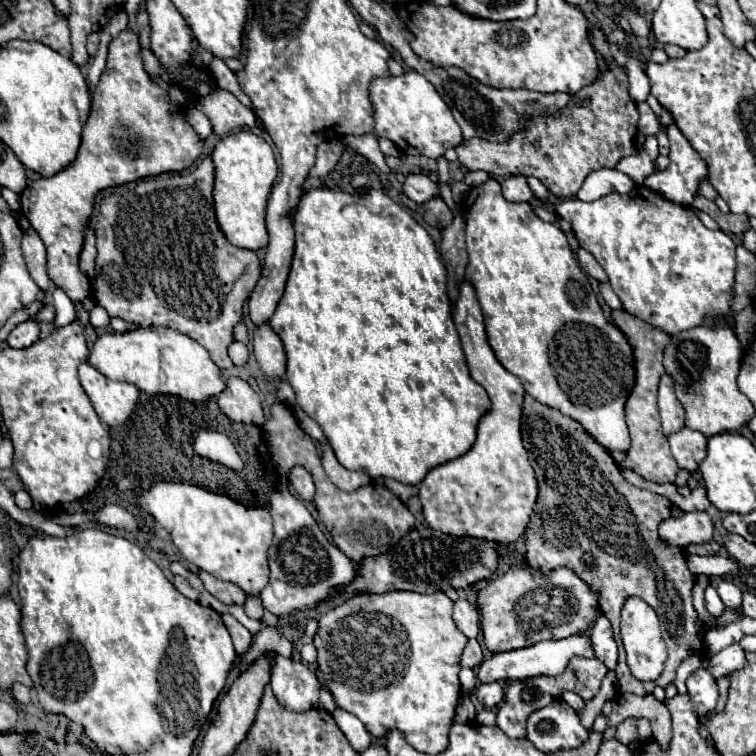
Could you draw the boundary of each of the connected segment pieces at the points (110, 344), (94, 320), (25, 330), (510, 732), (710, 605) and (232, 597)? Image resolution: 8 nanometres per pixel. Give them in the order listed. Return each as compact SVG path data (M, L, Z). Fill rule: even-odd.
M146 327L122 335L100 335L88 361L112 381L132 383L150 395L170 393L188 401L206 401L208 397L218 397L218 393L226 389L224 371L214 365L210 353L206 353L206 349L192 337L186 337L170 327Z
M96 305L96 307L90 311L90 325L92 325L94 329L98 329L98 327L108 327L108 323L110 323L108 313L106 313L102 307Z
M22 321L10 331L6 341L10 347L24 349L30 347L34 341L38 341L38 335L40 335L40 325L36 321Z
M568 665L566 671L560 673L558 677L538 675L538 677L530 677L530 679L524 679L524 681L512 681L510 687L506 689L504 703L500 703L500 707L498 707L498 721L496 721L496 725L512 739L526 737L526 719L528 719L528 715L532 711L536 711L536 709L542 709L542 707L550 705L556 695L562 695L562 691L566 691L566 689L576 691L576 687L578 687L578 681L576 681L576 677L572 673L572 665Z
M708 585L706 587L706 609L714 615L714 617L720 617L722 613L724 613L724 605L722 605L722 599L718 597L718 593L716 593L716 589L712 587L712 585Z
M200 571L200 579L204 583L204 589L210 595L214 595L218 601L222 601L224 605L244 605L246 593L238 585L228 583L228 581L220 581L206 571Z

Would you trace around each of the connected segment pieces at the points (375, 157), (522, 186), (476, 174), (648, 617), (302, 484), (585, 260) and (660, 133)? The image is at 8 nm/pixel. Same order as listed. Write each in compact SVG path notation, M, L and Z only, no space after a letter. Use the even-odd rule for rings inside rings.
M366 133L366 137L354 137L354 135L348 135L342 139L344 145L348 149L354 149L356 153L364 155L368 161L372 161L378 169L382 169L384 173L390 173L390 167L386 165L384 161L384 155L380 151L380 145L378 145L378 137L374 133Z
M504 177L500 179L500 187L502 187L502 195L508 201L530 201L532 199L532 189L526 183L526 177Z
M468 171L468 173L464 175L464 183L466 183L468 187L478 187L478 185L486 183L488 179L490 179L490 175L488 175L486 171Z
M626 597L622 605L620 633L626 649L626 661L632 675L640 681L654 681L662 673L662 667L666 661L666 647L662 641L658 615L654 613L654 609L650 609L650 605L646 605L646 601L642 601L640 597Z
M296 465L292 471L290 471L290 481L296 489L296 493L306 499L306 501L312 501L314 497L314 481L312 481L312 475L308 469L304 469L302 465Z
M578 247L576 257L578 257L580 267L582 267L590 277L594 277L596 281L606 281L606 273L604 273L604 269L598 265L598 261L594 259L594 255L592 255L590 251L586 251L586 249Z
M647 102L638 103L637 108L640 113L638 132L644 136L655 136L658 140L660 154L668 156L669 140L666 132L662 130L654 112L649 107Z

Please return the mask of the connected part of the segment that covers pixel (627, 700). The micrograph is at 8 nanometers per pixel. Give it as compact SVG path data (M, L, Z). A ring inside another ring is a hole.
M614 695L612 697L612 713L608 715L608 725L618 725L628 717L644 717L652 725L652 735L658 739L664 747L670 741L670 713L662 701L658 701L654 695Z

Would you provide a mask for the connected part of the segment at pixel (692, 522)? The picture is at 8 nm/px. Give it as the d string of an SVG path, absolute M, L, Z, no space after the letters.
M692 511L684 513L678 519L666 519L660 525L662 539L668 539L674 545L688 545L688 543L708 543L712 539L714 525L706 511Z

